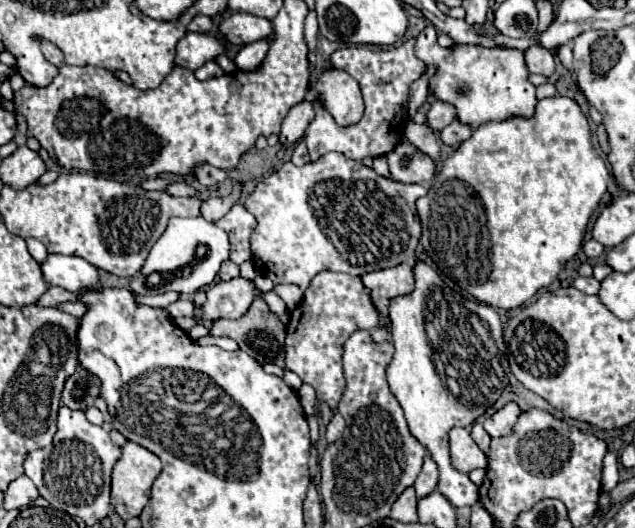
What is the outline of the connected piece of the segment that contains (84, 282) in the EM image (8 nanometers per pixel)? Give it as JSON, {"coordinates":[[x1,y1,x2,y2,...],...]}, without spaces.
{"coordinates":[[48,255,48,259,40,267,50,285,58,285,66,291,78,293,94,291,100,287,98,269,80,257]]}

